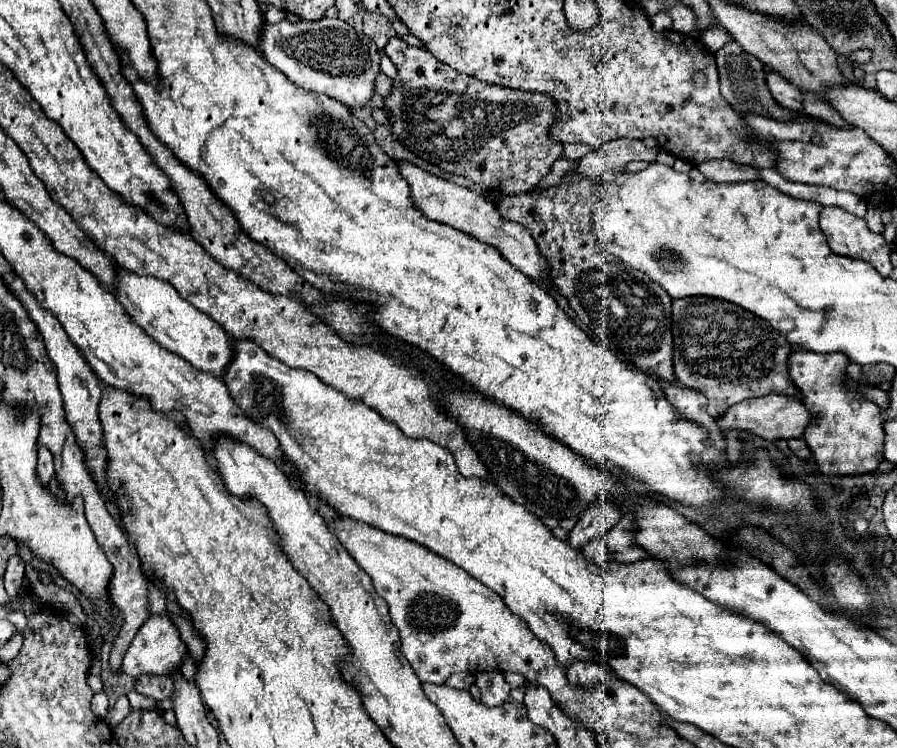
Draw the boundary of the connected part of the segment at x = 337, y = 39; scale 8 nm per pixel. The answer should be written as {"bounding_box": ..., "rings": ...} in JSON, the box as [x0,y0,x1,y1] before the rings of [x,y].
{"bounding_box":[261,17,381,111],"rings":[[[323,17],[319,21],[289,23],[287,19],[283,19],[277,25],[267,23],[263,29],[263,37],[261,37],[261,51],[263,51],[263,57],[273,67],[277,67],[281,73],[285,73],[297,87],[337,99],[339,103],[347,105],[351,111],[367,105],[371,101],[371,97],[375,95],[375,79],[381,73],[379,49],[371,37],[363,35],[361,31],[355,31],[347,21]]]}

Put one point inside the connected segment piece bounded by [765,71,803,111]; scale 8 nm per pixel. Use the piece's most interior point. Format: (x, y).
(785, 94)

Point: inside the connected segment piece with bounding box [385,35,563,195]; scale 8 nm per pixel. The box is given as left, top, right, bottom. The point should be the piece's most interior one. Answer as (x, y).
(500, 138)

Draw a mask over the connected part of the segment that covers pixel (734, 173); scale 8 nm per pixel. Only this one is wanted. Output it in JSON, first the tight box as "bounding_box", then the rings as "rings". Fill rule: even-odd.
{"bounding_box":[695,159,759,183],"rings":[[[715,159],[715,161],[703,161],[695,165],[707,179],[715,183],[737,183],[737,181],[755,181],[759,179],[757,169],[749,165],[739,165],[727,159]]]}

